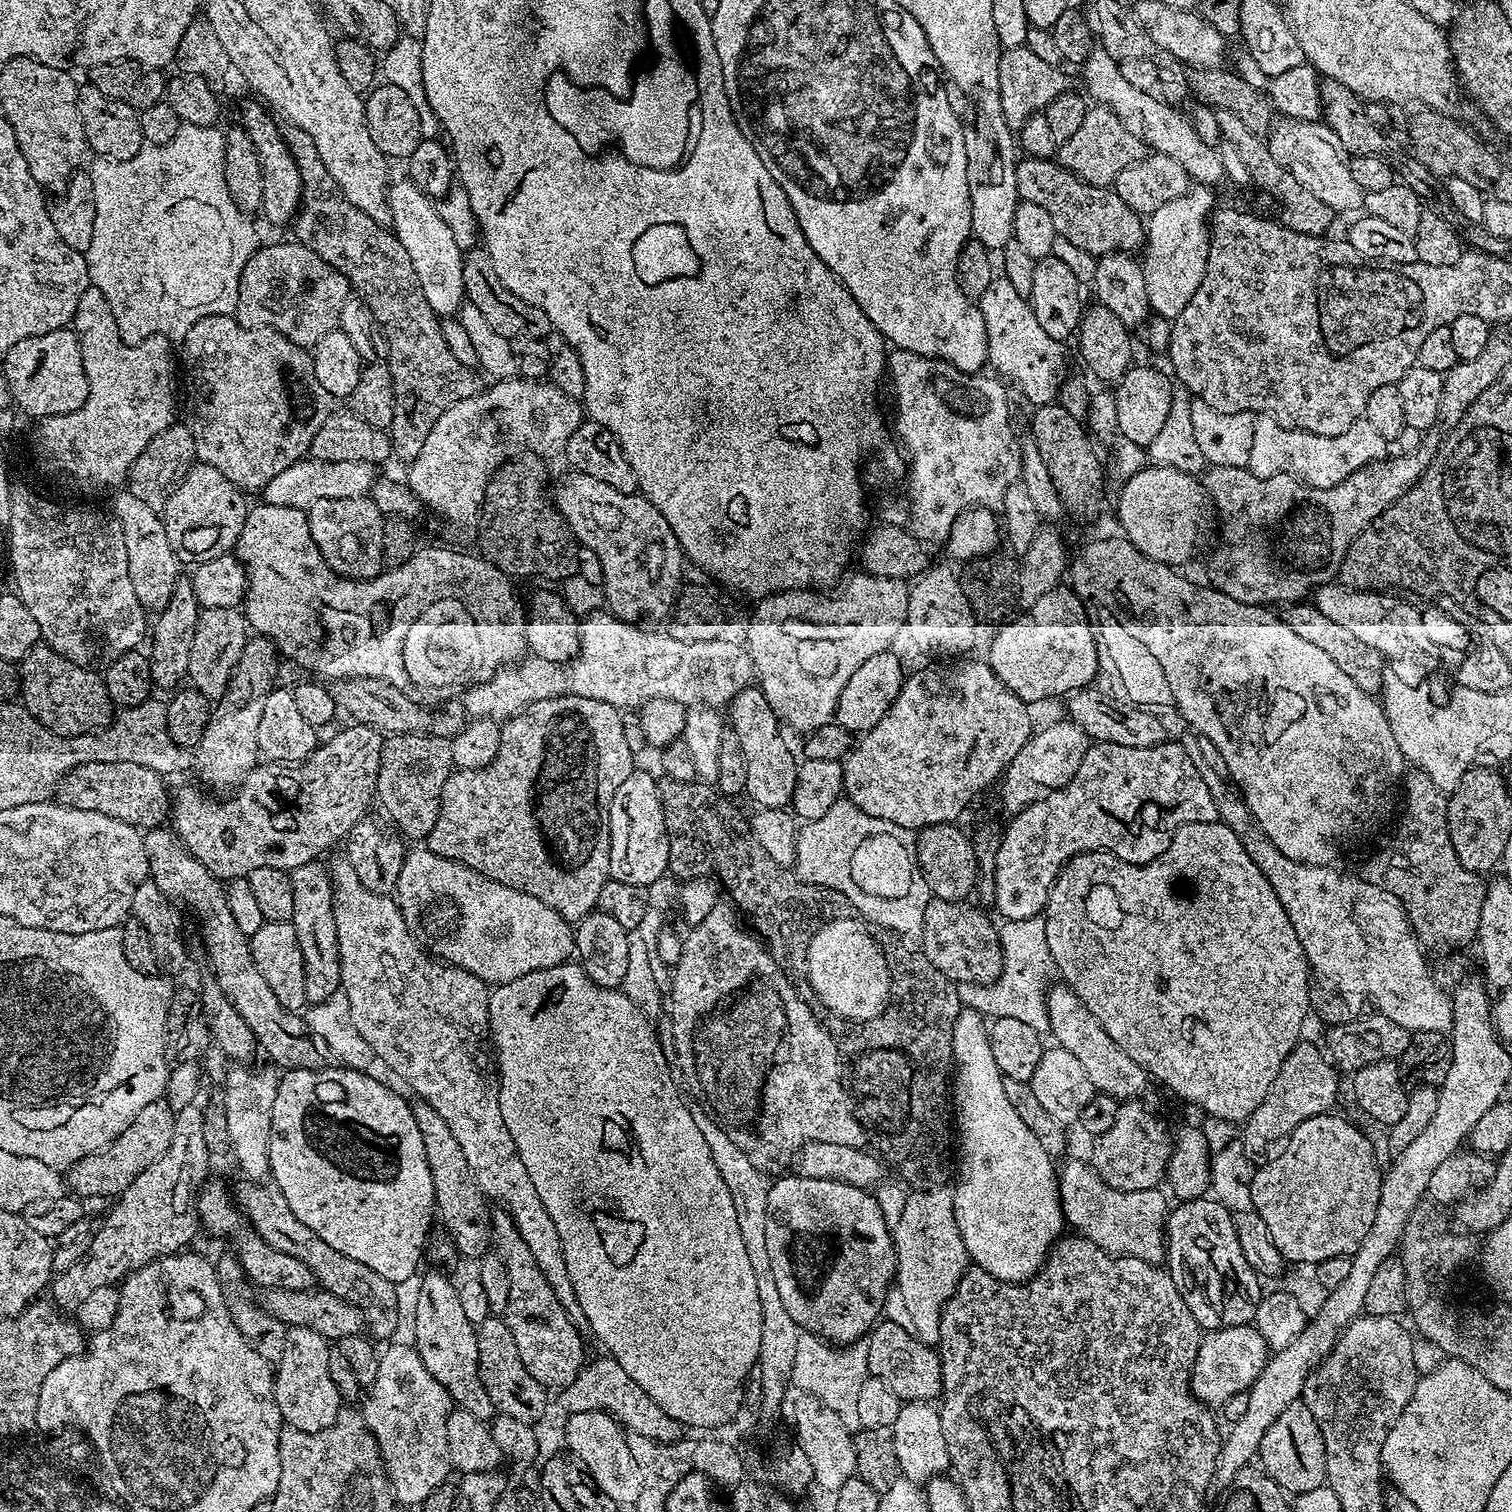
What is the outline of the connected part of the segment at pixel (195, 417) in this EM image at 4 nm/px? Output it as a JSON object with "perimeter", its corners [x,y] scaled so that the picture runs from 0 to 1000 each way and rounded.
{"perimeter":[[[155,208],[137,209],[128,213],[123,218],[120,229],[120,254],[124,256],[127,267],[126,282],[132,306],[142,308],[155,323],[173,324],[189,308],[204,301],[210,282],[221,272],[221,263],[210,255],[204,231],[198,230],[181,217],[164,217]]]}

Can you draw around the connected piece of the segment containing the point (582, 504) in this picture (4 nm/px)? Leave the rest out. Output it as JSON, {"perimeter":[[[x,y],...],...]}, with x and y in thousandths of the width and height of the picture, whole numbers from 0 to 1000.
{"perimeter":[[[376,312],[365,326],[365,331],[372,340],[378,352],[380,353],[382,359],[393,364],[398,374],[400,399],[405,407],[415,412],[423,411],[425,409],[440,409],[446,400],[450,392],[451,374],[454,373],[450,359],[443,350],[443,347],[434,335],[422,325],[411,325],[388,314],[387,312]]]}

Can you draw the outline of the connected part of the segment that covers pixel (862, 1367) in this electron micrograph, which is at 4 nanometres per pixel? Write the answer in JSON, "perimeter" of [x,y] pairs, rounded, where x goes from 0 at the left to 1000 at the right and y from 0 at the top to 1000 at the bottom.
{"perimeter":[[[530,880],[528,885],[528,896],[525,896],[525,906],[524,907],[524,915],[529,917],[531,921],[540,923],[557,940],[562,946],[569,944],[567,940],[567,919],[570,914],[573,913],[574,906],[574,890],[573,888],[567,888],[560,890],[551,890],[547,886],[543,886],[542,884]]]}

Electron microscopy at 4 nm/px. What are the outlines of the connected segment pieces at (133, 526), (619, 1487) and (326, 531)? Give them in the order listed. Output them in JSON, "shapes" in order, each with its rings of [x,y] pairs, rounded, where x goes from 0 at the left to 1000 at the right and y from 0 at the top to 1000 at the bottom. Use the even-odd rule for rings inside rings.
{"shapes":[[[[84,324],[77,325],[77,327],[73,336],[79,344],[81,353],[83,356],[83,372],[86,374],[86,385],[89,385],[89,393],[91,393],[91,398],[96,403],[109,402],[115,393],[116,384],[120,383],[120,372],[115,366],[112,356],[110,356],[106,339],[101,334],[89,329],[89,327]]],[[[396,933],[380,934],[375,938],[373,942],[375,960],[382,964],[401,991],[411,996],[419,996],[422,993],[422,988],[425,988],[425,978],[422,975],[419,962],[417,962],[413,945],[403,935]]],[[[243,327],[234,329],[213,329],[204,337],[205,353],[216,372],[224,381],[231,384],[247,384],[255,375],[253,348],[255,341]]]]}

